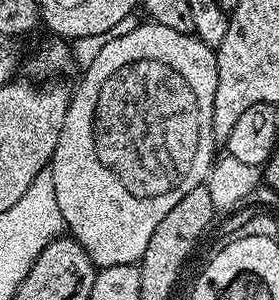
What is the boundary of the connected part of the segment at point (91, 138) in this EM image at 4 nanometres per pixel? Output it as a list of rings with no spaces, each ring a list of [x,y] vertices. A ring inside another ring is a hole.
[[[139,23],[128,35],[110,37],[100,47],[100,55],[92,59],[92,63],[81,74],[82,82],[70,94],[70,106],[64,115],[64,127],[60,127],[60,139],[56,139],[56,151],[52,155],[48,172],[52,175],[52,183],[56,186],[56,203],[60,203],[60,215],[69,236],[84,247],[88,259],[98,269],[120,267],[121,265],[138,265],[144,251],[148,251],[148,243],[152,239],[152,231],[164,220],[164,215],[188,195],[197,185],[203,184],[210,173],[210,167],[216,160],[216,142],[212,131],[212,99],[216,95],[216,53],[193,33],[172,31],[172,27],[164,27],[153,23]]]

